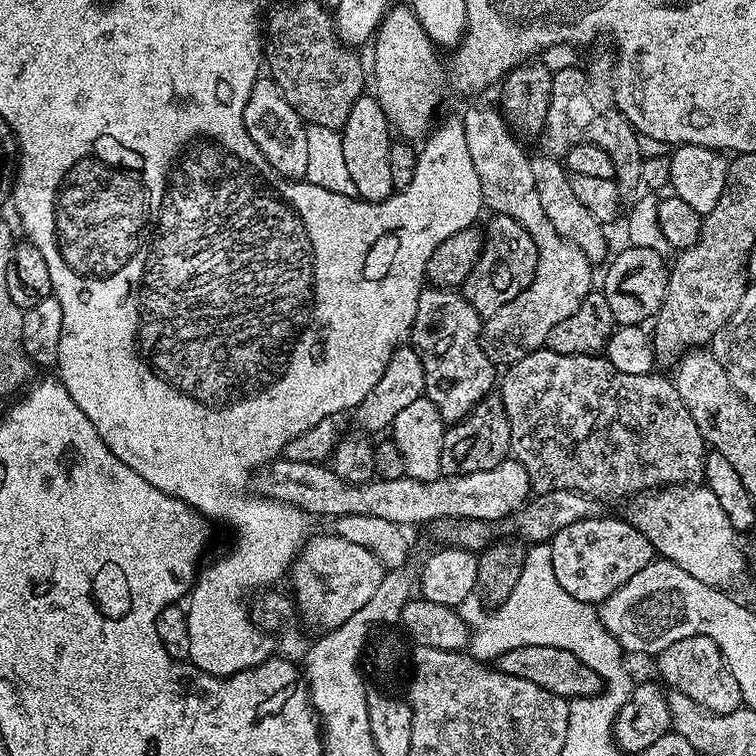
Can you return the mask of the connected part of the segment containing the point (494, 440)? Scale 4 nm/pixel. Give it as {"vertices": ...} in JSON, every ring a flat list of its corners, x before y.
{"vertices":[[499,394,482,397,477,404,460,420,445,427,442,438,441,473,445,476,474,474,478,470,494,470,498,462,510,456,510,422,502,406]]}

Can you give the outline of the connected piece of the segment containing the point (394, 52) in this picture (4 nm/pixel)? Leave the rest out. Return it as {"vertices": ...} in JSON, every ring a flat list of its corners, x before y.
{"vertices":[[411,7,395,8,385,15,371,45,370,80,376,83,374,95,389,125,397,133,400,131,405,141,416,142,416,139,427,137,434,124,432,115,440,100,440,64,436,61,437,49,432,39,424,33]]}

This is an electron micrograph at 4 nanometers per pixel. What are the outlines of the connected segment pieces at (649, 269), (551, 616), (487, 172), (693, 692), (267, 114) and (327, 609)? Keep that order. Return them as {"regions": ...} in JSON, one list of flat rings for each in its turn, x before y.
{"regions":[[[624,246,620,253,613,255,607,261,608,269,604,272,604,285,602,291,606,302,610,302,610,314,617,325,643,325,643,320,651,321,664,304,664,299,668,293,669,265,664,264,665,257,652,248,633,248]],[[536,542,525,551,522,570,499,601,497,612,485,620,472,620,470,624,470,652,481,662,495,661,506,650,518,650,522,646,552,646,567,648,577,661,600,675,601,681,613,680,623,673,625,653,616,639,604,629,599,611,586,602,578,602,566,594,554,578,552,549,547,543]],[[476,104,462,113,466,146,470,149,474,170,478,170,478,182,482,182,484,208,493,208,491,211,495,215,514,218,514,222,534,238,534,246,538,246,538,270,534,282,530,282,518,298,487,316,480,329,480,344,489,360,497,366,507,366,526,358,528,352,545,347,550,330,582,306,594,288,594,264,571,240,562,238,562,234,554,230,554,222,546,218,546,210,542,210,542,202,538,199,538,186,534,186,534,174,530,171,529,153,524,153,519,144,521,141,508,127,507,120,493,108]],[[682,638,674,642,674,646,666,646,666,650,662,650,660,655,655,657,654,664,660,671,659,679,671,691,686,694,686,698,694,698,694,702,698,702,698,706,702,706,708,712,730,714,744,703,742,690,738,690,738,681,734,679,734,674,730,674,718,646,710,638]],[[258,78,250,90,250,98,244,111,246,134,254,138,254,146,262,150,266,162,279,176,290,180,304,180,307,174,309,152,306,151,306,125,304,120,286,102,282,90,270,78]],[[313,535,305,540,290,569,290,592,299,615,312,624,321,624,324,630,336,628,346,622,354,610,362,610,362,606,370,602,374,590,378,590,378,582,382,582,386,571,370,550,355,545,347,535,339,535]]]}

